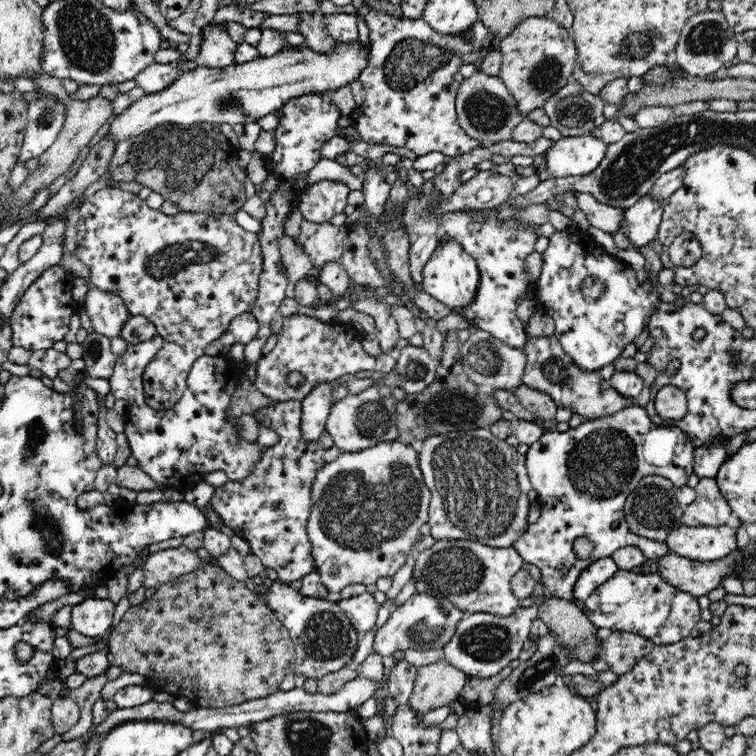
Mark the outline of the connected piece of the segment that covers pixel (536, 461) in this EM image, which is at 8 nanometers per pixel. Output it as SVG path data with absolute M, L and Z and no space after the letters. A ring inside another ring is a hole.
M637 403L616 412L612 416L598 420L584 421L576 428L570 427L566 431L544 433L534 444L528 446L525 454L526 472L532 489L538 494L539 519L529 524L523 536L513 544L520 557L538 567L542 573L541 583L544 592L550 597L573 601L573 587L580 572L600 558L610 557L616 550L625 547L636 547L645 556L645 559L660 559L671 551L665 542L637 536L630 532L624 523L622 506L631 491L644 475L656 475L670 479L676 487L686 484L688 476L692 476L695 461L694 441L673 424L654 424L644 406ZM578 537L590 538L594 543L594 552L588 560L579 560L573 553L573 541Z

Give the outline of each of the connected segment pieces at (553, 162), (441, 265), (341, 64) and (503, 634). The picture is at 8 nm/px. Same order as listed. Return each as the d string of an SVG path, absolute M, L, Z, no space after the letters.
M593 135L562 136L545 152L545 164L538 171L540 180L592 172L604 158L607 146Z
M446 237L444 242L439 242L434 252L424 264L422 288L418 292L426 292L436 300L443 302L448 308L456 310L460 306L468 306L474 300L480 282L480 273L476 260L464 250L464 247L455 239Z
M358 42L337 43L333 50L332 54L319 54L306 46L298 45L293 49L288 49L288 52L279 51L275 56L258 57L246 63L235 63L223 68L207 68L198 65L193 70L182 71L180 76L167 88L155 94L145 94L143 98L118 114L110 124L106 138L113 140L114 144L126 140L134 142L138 136L142 136L160 125L172 123L184 126L208 123L220 127L223 124L244 126L250 122L257 122L260 118L282 109L288 100L311 93L334 91L346 84L351 85L354 80L359 79L359 75L368 65L368 46L364 47Z
M519 606L512 615L502 617L488 612L464 615L452 638L442 646L444 659L469 678L490 679L507 668L511 660L519 658L524 641L529 638L531 623L537 618L537 606Z

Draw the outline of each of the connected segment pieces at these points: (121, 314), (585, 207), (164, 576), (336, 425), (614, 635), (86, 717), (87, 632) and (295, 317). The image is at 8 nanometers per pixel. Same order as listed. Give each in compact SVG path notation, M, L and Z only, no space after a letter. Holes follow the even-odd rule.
M90 285L82 306L93 324L94 331L106 337L118 337L130 315L119 296L93 285Z
M572 191L570 195L575 196L579 209L584 212L590 225L608 234L620 230L624 209L604 205L590 193Z
M183 545L156 552L146 558L143 587L159 588L170 580L197 570L200 566L201 558L197 551L189 550Z
M371 385L357 394L348 393L332 404L324 430L333 438L340 452L358 452L378 443L398 440L397 402L392 396L381 396L376 385Z
M616 630L611 632L601 648L608 670L620 676L629 672L642 656L652 652L654 646L645 636Z
M105 671L99 676L88 677L84 684L70 692L70 697L77 702L81 710L81 717L68 732L63 734L63 740L72 740L72 738L78 738L88 732L92 726L92 706L98 700L98 696L107 682L109 681L107 671Z
M93 596L76 606L72 606L70 627L83 636L98 637L107 635L112 628L116 603L109 599Z
M293 313L282 318L280 327L278 343L257 362L254 381L255 387L275 402L302 401L318 382L333 382L344 374L370 370L388 374L397 365L397 356L392 353L381 352L377 359L369 356L362 349L361 330L352 323L338 323L336 320L325 323L304 314ZM290 372L299 372L304 378L304 382L296 389L286 381Z

